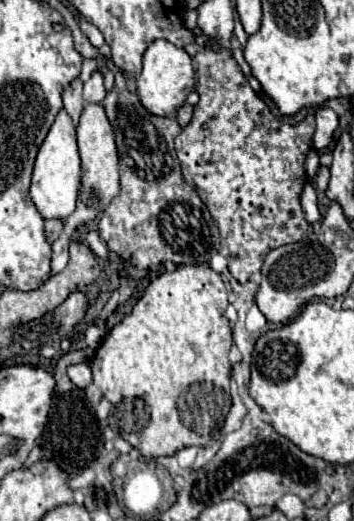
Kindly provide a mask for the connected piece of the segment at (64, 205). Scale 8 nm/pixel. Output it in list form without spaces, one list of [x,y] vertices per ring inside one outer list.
[[[61,110],[39,148],[35,168],[33,168],[33,178],[31,178],[31,200],[41,212],[41,216],[67,218],[75,210],[79,180],[81,180],[81,160],[77,152],[75,124],[71,122],[71,116],[65,110]]]

